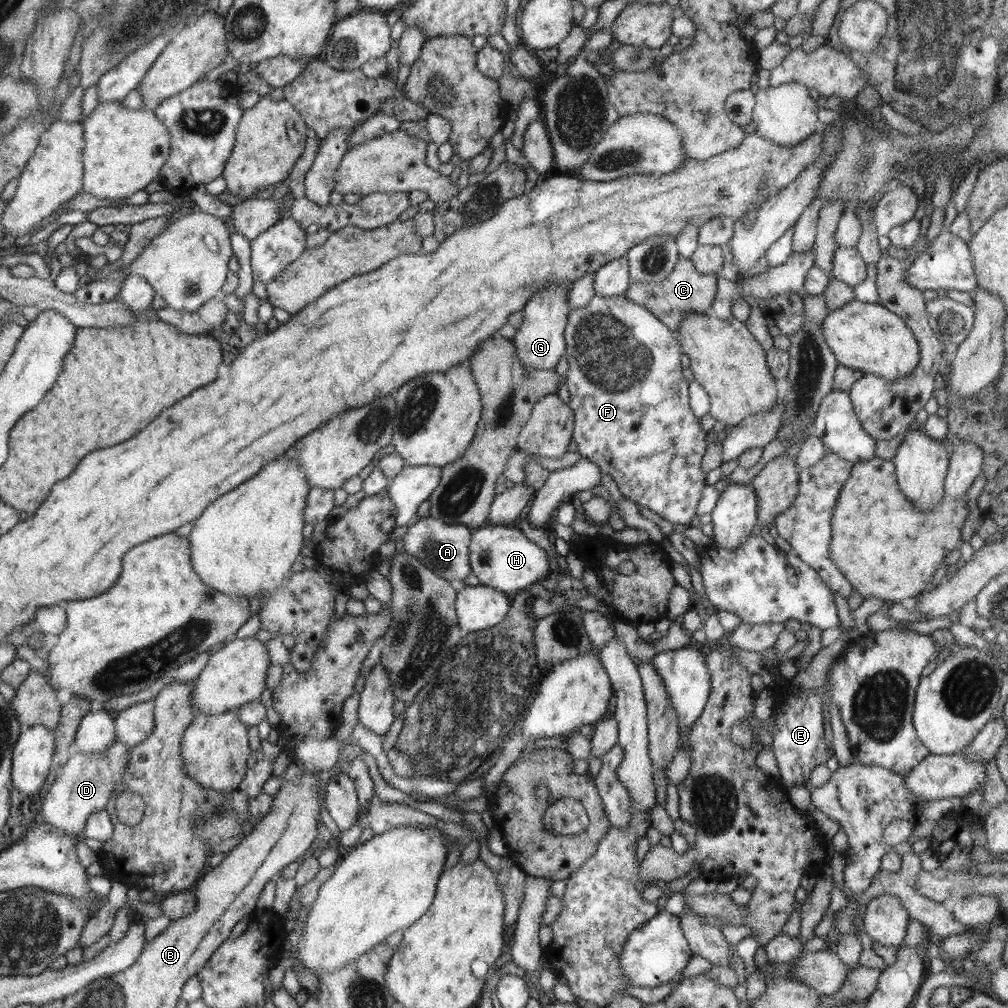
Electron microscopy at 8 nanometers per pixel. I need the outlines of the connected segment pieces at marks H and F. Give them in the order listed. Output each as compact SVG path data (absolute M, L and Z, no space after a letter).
M487 524L472 531L469 544L471 572L484 586L505 592L511 596L514 592L529 588L540 582L553 571L551 555L530 541L516 527Z
M594 295L585 307L570 309L569 319L564 331L566 343L565 356L568 360L569 370L564 383L569 390L570 396L567 405L572 409L574 415L573 438L576 442L576 450L582 455L582 459L588 459L600 467L602 474L608 474L616 482L622 497L630 499L644 508L649 508L658 516L665 518L677 528L684 528L696 522L696 508L702 497L704 489L705 474L700 468L702 458L706 452L707 434L700 426L699 418L694 416L689 405L689 382L682 375L681 346L677 334L672 332L657 316L654 316L645 306L632 302L624 295L603 297Z

